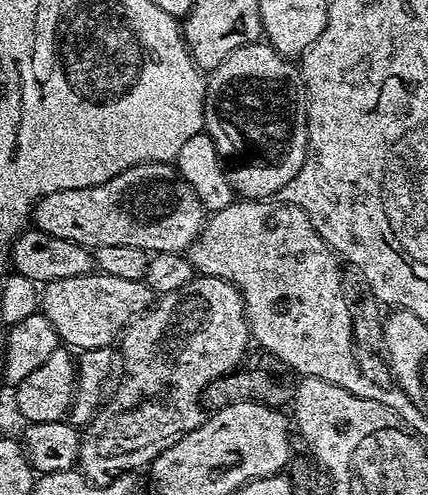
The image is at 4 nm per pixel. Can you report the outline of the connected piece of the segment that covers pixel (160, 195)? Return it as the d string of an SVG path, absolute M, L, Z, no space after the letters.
M142 162L139 166L133 166L112 176L112 180L107 182L88 188L61 190L44 196L32 207L33 229L48 236L60 236L60 240L72 240L72 244L80 244L94 250L116 244L132 244L132 248L160 254L180 254L189 251L190 245L202 233L207 217L207 211L202 209L202 202L196 196L196 192L169 162Z

